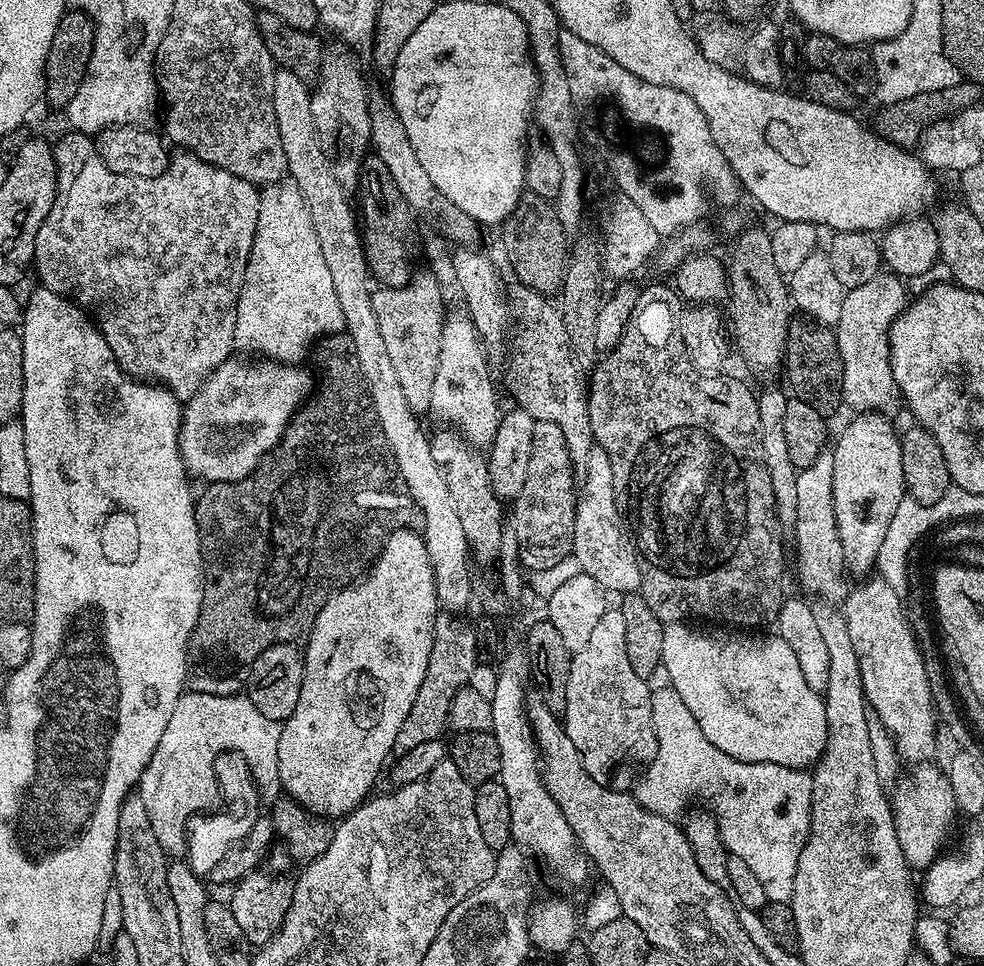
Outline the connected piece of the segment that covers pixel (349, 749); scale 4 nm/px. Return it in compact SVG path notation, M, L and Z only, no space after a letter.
M402 526L396 532L389 534L380 549L379 556L372 561L366 575L341 588L318 610L318 618L312 624L312 630L306 637L303 645L304 677L302 678L302 694L298 694L298 706L294 706L294 714L280 724L280 737L278 738L278 774L280 786L285 793L288 792L295 803L302 805L319 816L329 818L343 818L349 812L359 808L365 800L369 799L372 787L380 776L380 771L389 763L393 755L394 738L398 738L398 730L402 730L402 722L406 722L406 714L410 714L410 706L414 706L414 694L418 694L418 686L422 686L422 678L426 678L426 666L430 662L430 650L434 638L434 626L438 615L438 601L436 599L436 583L434 570L430 566L430 554L426 554L424 537L419 531L411 532L408 526Z

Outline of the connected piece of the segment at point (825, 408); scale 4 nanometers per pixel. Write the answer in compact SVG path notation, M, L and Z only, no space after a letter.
M803 314L793 315L786 330L782 376L788 379L787 387L791 395L806 402L806 406L814 406L814 410L825 414L831 414L836 407L841 407L842 362L835 331L829 325L819 324Z

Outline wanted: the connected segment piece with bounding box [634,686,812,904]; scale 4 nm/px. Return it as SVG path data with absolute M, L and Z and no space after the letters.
M670 686L653 691L650 732L656 735L656 753L634 789L637 802L654 814L676 818L687 804L705 800L716 818L725 849L750 866L769 902L789 903L792 875L798 870L798 858L810 834L811 771L770 762L742 762L722 754L702 734L694 714L686 710L686 702Z

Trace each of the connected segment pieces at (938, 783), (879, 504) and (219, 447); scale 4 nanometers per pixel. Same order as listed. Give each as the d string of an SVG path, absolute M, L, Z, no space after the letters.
M932 762L915 765L912 781L890 796L898 846L902 846L902 854L912 870L928 869L937 860L948 840L948 831L958 817L954 790L947 775L941 769L939 772L934 765Z
M866 412L853 415L853 420L840 432L836 445L831 449L834 454L834 518L838 526L838 538L842 538L844 562L849 573L871 573L876 567L878 550L882 547L882 538L886 538L886 529L898 502L906 498L904 475L902 474L902 446L898 432L892 429L893 421L879 412Z
M229 358L224 360L204 379L204 385L196 391L183 405L182 415L180 418L180 453L184 459L184 466L188 469L193 477L201 476L204 482L217 484L218 482L230 482L231 480L241 480L246 478L251 472L256 471L256 467L260 465L261 460L271 452L272 448L284 437L284 432L288 429L288 424L292 417L300 411L302 405L313 395L314 378L301 365L296 362L277 362L271 358L257 359L257 364L247 364L244 360L236 360L237 358Z

